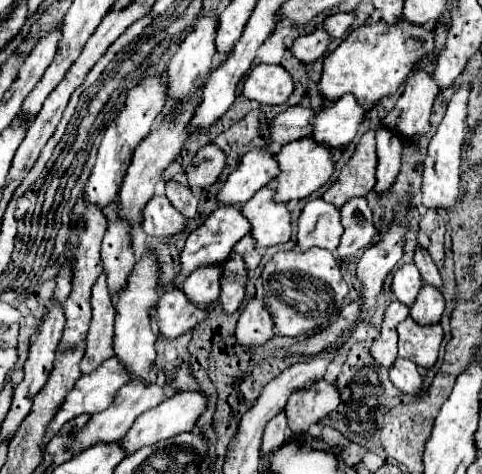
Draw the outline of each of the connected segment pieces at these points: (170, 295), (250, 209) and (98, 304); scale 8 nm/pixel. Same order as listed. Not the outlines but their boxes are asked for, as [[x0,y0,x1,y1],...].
[[156,289,206,339],[240,187,292,249],[80,273,114,373]]

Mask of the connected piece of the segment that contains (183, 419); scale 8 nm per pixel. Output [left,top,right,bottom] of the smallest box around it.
[118,391,206,455]

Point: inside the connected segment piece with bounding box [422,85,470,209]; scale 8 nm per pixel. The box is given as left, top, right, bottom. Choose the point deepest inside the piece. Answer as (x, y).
(441, 186)

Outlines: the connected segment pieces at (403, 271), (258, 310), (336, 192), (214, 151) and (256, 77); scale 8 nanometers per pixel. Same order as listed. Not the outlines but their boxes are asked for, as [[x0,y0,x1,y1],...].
[[390,263,422,307],[236,295,274,345],[324,131,376,209],[186,145,226,187],[242,63,294,105]]

